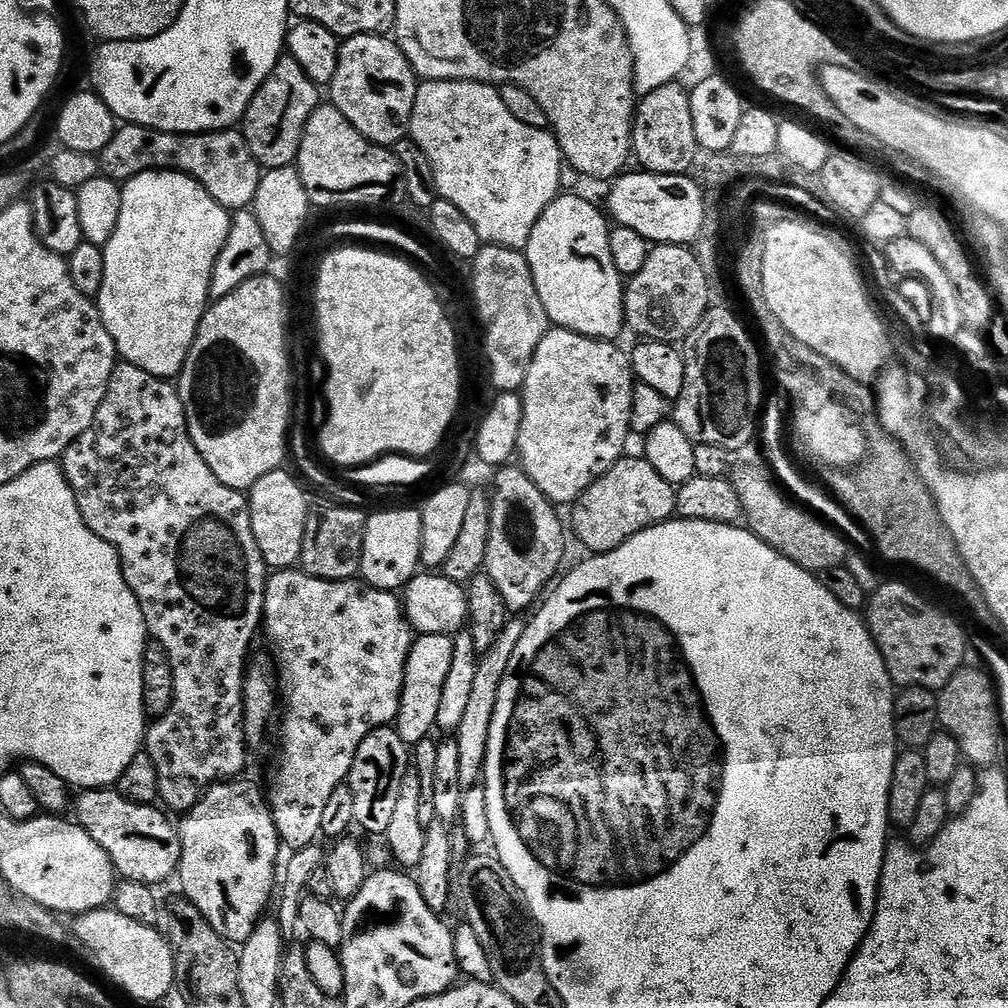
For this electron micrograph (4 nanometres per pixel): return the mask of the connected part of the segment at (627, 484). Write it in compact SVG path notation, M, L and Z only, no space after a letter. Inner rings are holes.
M625 455L614 466L610 466L610 470L592 481L591 486L578 497L575 504L571 505L571 531L572 528L576 531L577 538L589 548L589 553L599 554L614 550L634 534L652 528L655 524L665 524L676 516L677 485L666 482L666 478L662 478L662 474L658 474L658 470L654 470L654 466L650 466L648 460L636 456Z

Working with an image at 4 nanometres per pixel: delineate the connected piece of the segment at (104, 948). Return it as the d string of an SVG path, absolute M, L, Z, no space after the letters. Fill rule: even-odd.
M115 907L99 908L93 912L81 912L75 917L74 936L92 951L100 968L125 992L144 1004L156 1004L164 1000L177 987L176 963L167 935L159 927L134 922Z

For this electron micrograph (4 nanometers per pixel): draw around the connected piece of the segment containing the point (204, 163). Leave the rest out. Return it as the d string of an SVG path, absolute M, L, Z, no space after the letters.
M125 123L117 127L114 138L98 154L100 170L112 180L123 182L143 172L179 169L194 178L218 202L229 210L244 210L258 192L262 175L243 131L160 132L141 124Z

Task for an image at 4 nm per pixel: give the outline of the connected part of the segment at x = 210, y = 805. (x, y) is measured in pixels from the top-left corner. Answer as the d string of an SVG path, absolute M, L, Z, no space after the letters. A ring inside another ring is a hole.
M244 779L212 785L189 812L183 813L181 820L184 821L178 824L182 846L178 881L184 891L181 892L183 899L198 906L198 910L202 910L202 918L206 918L206 922L210 922L210 926L214 926L214 930L218 930L218 934L222 934L222 938L233 946L243 945L250 934L254 934L257 924L265 919L267 912L264 911L267 908L269 911L278 884L278 861L282 849L265 789L259 788L252 780Z

